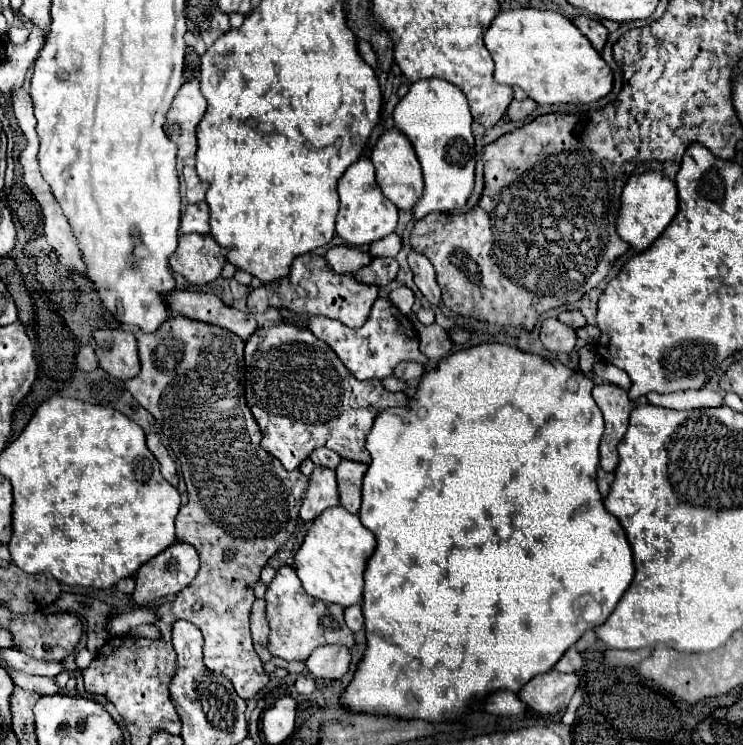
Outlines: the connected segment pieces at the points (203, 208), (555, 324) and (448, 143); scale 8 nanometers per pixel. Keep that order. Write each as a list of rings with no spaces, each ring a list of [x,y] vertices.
[[[205,201],[185,207],[179,233],[209,233],[209,205]]]
[[[547,319],[541,327],[541,341],[549,351],[569,353],[575,347],[577,335],[573,327],[561,323],[559,319]]]
[[[421,79],[411,83],[409,93],[393,111],[395,127],[403,131],[415,147],[423,169],[423,197],[413,205],[413,217],[423,219],[433,211],[461,209],[475,185],[475,141],[471,135],[471,111],[463,93],[443,79]]]

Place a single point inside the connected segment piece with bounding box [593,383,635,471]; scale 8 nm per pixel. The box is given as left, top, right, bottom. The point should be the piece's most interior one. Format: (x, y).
(615, 405)

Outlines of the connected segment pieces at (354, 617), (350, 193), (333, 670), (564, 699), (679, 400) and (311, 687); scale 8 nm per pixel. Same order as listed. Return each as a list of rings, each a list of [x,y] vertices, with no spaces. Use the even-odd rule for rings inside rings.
[[[359,607],[359,609],[351,609],[351,611],[345,611],[345,621],[347,621],[347,627],[349,627],[353,633],[357,633],[357,631],[365,625],[361,607]]]
[[[361,157],[357,163],[353,163],[345,171],[345,175],[339,181],[337,193],[341,199],[341,207],[339,207],[339,215],[337,215],[337,235],[343,241],[347,241],[349,245],[363,247],[363,245],[379,241],[395,231],[399,209],[381,193],[377,181],[375,181],[373,163],[369,159]]]
[[[341,645],[317,647],[305,661],[309,673],[317,679],[341,679],[351,665],[351,651]]]
[[[553,669],[533,677],[517,693],[517,697],[523,703],[527,703],[531,709],[543,715],[551,715],[569,705],[577,685],[579,685],[579,677],[575,673],[559,673]]]
[[[697,389],[697,391],[685,391],[685,393],[669,393],[669,395],[647,395],[651,405],[667,407],[667,409],[703,409],[703,407],[721,407],[723,395],[709,389]]]
[[[299,675],[297,681],[295,681],[295,689],[301,693],[301,695],[311,695],[315,691],[315,679],[311,675]]]

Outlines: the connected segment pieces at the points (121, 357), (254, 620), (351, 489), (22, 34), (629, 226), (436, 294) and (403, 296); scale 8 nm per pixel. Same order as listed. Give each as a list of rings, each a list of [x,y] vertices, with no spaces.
[[[107,329],[95,331],[93,339],[93,349],[103,371],[123,381],[139,373],[137,341],[133,333],[123,329]]]
[[[257,599],[251,611],[251,633],[253,633],[253,645],[259,653],[261,661],[269,661],[273,655],[267,649],[269,641],[269,623],[265,617],[265,599]]]
[[[341,459],[341,463],[335,469],[337,485],[339,485],[339,499],[341,499],[341,505],[349,513],[359,511],[361,481],[363,481],[365,471],[367,471],[365,463],[357,463],[357,461],[349,461],[349,459]]]
[[[27,25],[21,28],[18,27],[10,28],[7,32],[10,41],[13,42],[14,44],[24,43],[27,40],[29,33],[30,28]]]
[[[645,171],[641,175],[631,175],[621,197],[621,211],[617,219],[617,233],[637,251],[645,251],[671,223],[679,207],[675,181],[665,177],[661,171]]]
[[[411,249],[409,251],[409,267],[413,271],[415,285],[419,287],[419,291],[427,297],[427,301],[433,307],[439,307],[439,303],[441,303],[441,291],[439,291],[439,285],[435,281],[435,269],[433,269],[431,261],[423,253]]]
[[[399,287],[399,289],[393,289],[389,293],[389,301],[405,315],[411,313],[411,307],[413,307],[413,301],[415,301],[415,295],[409,287]]]

